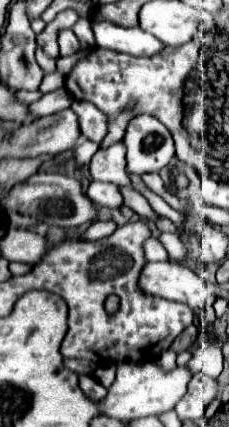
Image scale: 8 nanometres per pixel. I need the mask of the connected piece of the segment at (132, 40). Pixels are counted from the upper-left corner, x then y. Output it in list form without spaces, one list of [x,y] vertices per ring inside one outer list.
[[[94,22],[92,24],[96,44],[106,50],[126,52],[132,56],[154,56],[166,48],[162,40],[142,32],[142,28],[122,28],[112,22]]]

